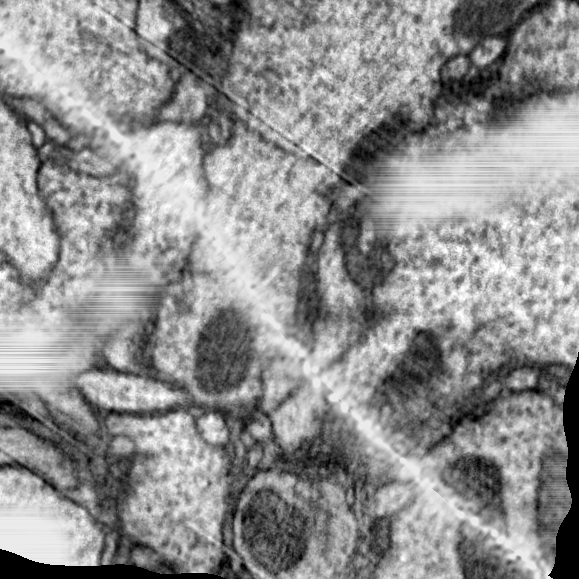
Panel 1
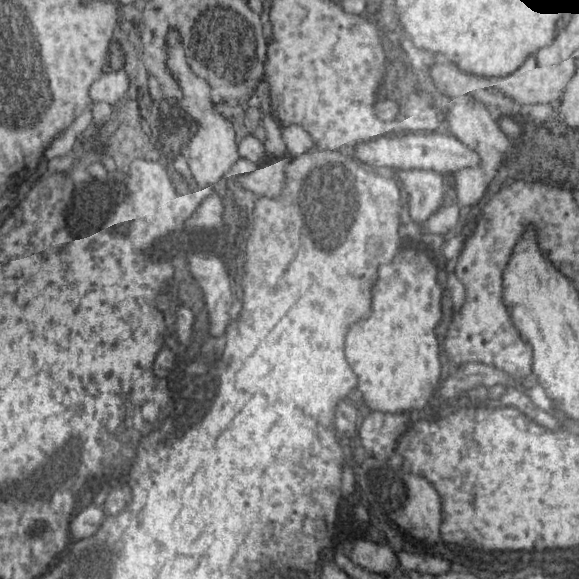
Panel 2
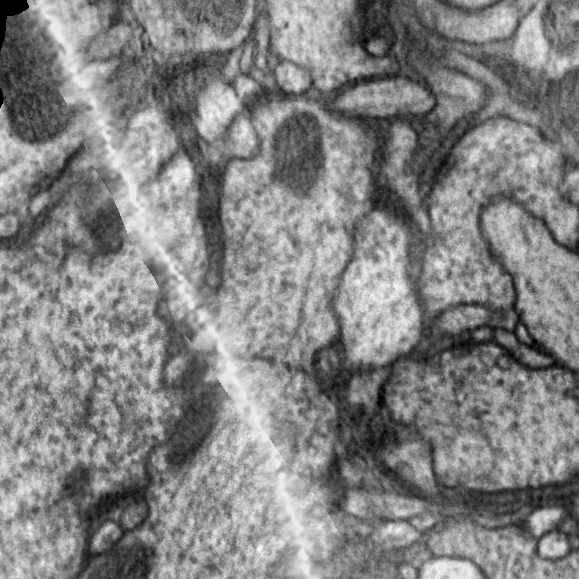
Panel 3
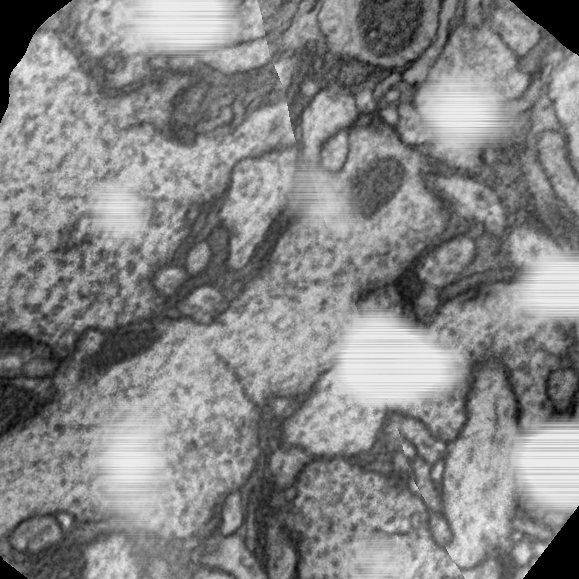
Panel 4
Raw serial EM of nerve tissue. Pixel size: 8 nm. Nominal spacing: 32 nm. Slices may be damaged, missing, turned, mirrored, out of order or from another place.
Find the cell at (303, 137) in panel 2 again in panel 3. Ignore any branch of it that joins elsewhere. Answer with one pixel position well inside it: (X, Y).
(292, 80)

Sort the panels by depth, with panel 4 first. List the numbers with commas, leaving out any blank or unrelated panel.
4, 3, 1, 2

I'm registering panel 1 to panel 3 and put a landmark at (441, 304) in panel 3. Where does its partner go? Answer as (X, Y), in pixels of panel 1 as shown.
(111, 179)

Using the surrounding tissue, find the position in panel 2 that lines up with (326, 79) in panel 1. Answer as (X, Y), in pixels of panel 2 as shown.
(244, 475)

